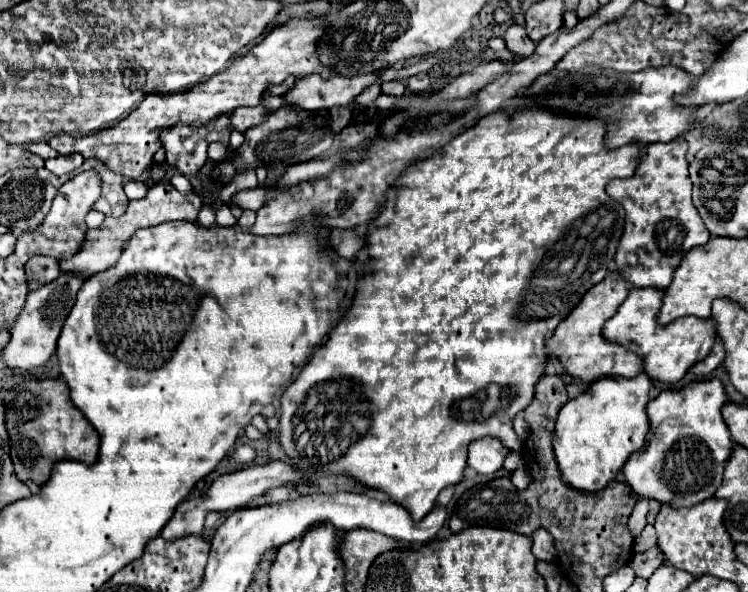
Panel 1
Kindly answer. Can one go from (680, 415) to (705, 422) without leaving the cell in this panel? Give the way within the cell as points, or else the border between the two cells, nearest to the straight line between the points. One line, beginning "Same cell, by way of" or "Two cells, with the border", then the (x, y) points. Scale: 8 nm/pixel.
Same cell, by way of (701, 429)

